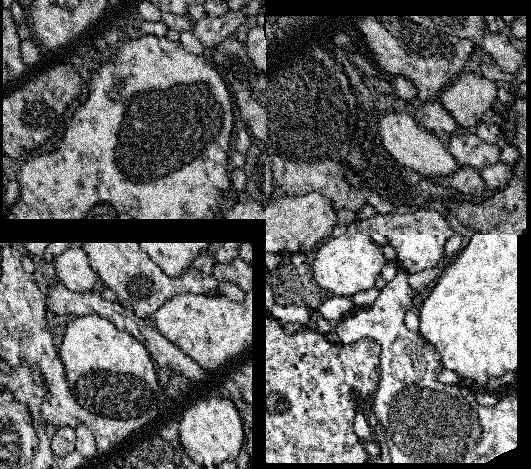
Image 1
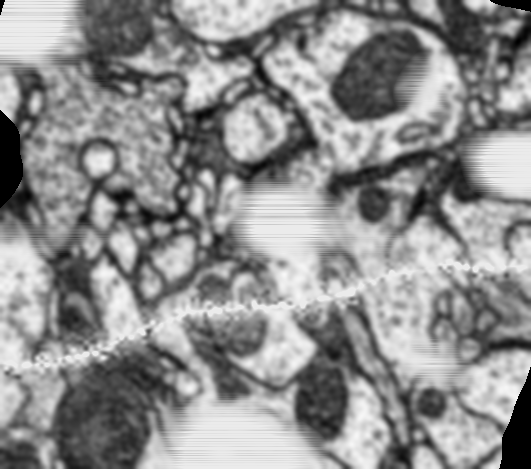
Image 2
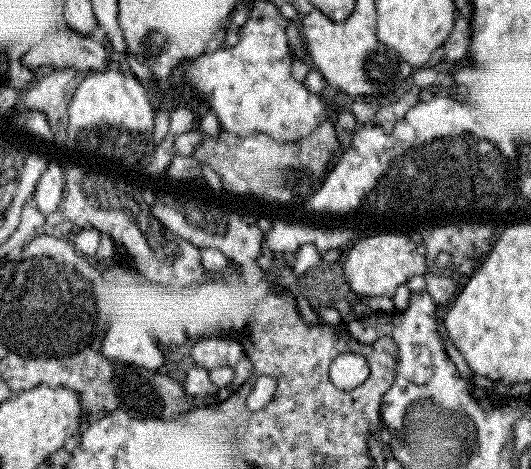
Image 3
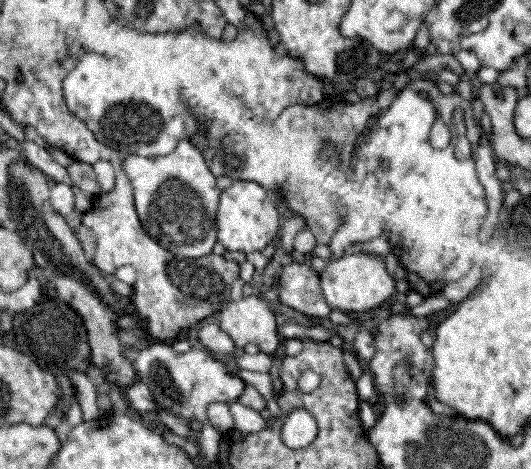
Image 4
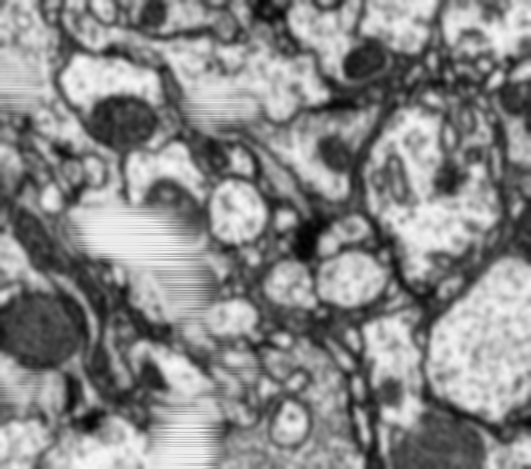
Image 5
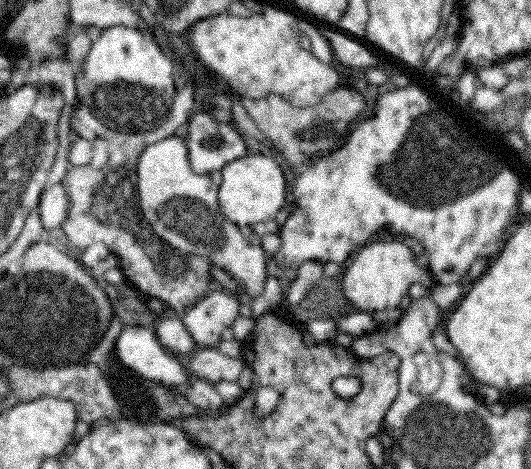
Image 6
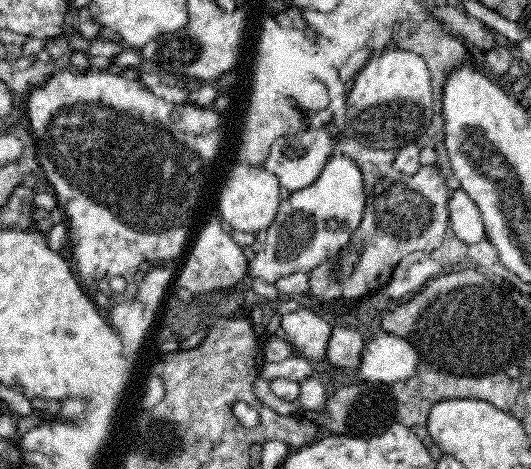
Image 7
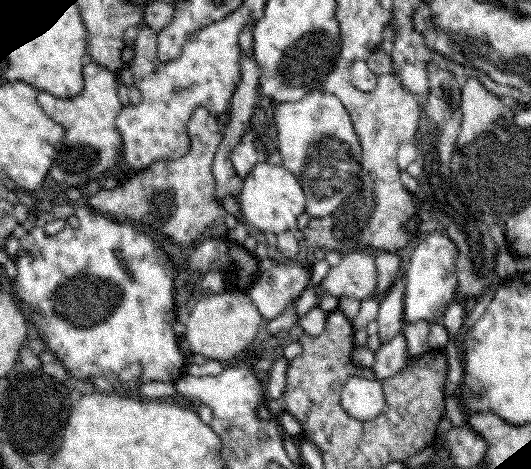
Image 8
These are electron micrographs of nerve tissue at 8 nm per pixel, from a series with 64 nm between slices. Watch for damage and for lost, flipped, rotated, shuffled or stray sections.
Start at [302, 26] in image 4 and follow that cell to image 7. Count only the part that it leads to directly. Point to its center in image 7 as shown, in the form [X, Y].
[217, 41]

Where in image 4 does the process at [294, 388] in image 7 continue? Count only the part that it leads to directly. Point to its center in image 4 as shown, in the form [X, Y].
[248, 420]

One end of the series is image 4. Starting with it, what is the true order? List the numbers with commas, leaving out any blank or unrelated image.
4, 5, 8, 2, 1, 6, 3, 7

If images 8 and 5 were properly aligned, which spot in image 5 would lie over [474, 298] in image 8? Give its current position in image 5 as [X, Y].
[138, 412]

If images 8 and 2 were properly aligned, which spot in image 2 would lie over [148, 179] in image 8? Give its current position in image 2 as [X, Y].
[400, 210]

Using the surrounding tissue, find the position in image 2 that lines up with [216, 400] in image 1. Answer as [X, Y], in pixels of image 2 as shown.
[324, 267]

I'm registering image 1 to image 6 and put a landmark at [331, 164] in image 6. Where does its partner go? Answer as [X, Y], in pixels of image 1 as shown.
[45, 155]

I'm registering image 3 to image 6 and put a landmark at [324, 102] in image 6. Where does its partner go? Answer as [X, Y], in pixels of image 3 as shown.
[309, 139]

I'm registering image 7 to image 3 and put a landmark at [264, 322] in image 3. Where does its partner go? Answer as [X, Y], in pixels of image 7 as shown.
[241, 346]

